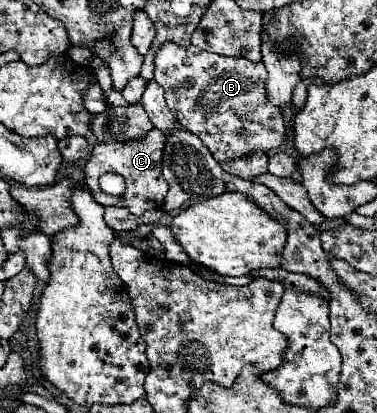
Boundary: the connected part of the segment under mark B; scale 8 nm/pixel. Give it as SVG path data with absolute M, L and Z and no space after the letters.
M166 42L158 48L154 56L154 80L164 88L166 104L176 114L176 118L194 132L204 146L212 152L218 162L232 162L246 158L248 154L262 150L272 154L284 140L284 116L282 110L274 110L266 102L266 66L262 62L248 62L242 58L226 58L212 52L204 52L196 46L178 46Z

